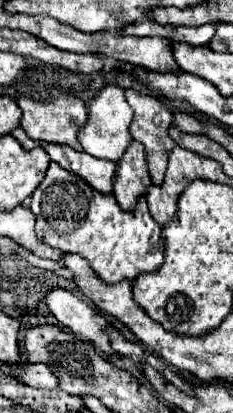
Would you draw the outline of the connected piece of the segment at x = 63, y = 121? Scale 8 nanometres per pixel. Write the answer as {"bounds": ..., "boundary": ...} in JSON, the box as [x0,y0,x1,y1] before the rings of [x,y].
{"bounds":[16,86,86,150],"boundary":[[[56,86],[56,88],[50,88],[50,98],[46,98],[46,100],[36,100],[30,96],[18,96],[16,102],[24,112],[20,126],[26,130],[26,134],[32,140],[56,142],[56,144],[66,144],[66,146],[72,146],[76,150],[82,150],[82,146],[76,138],[76,132],[86,120],[86,104],[78,96],[74,96],[66,88]]]}

